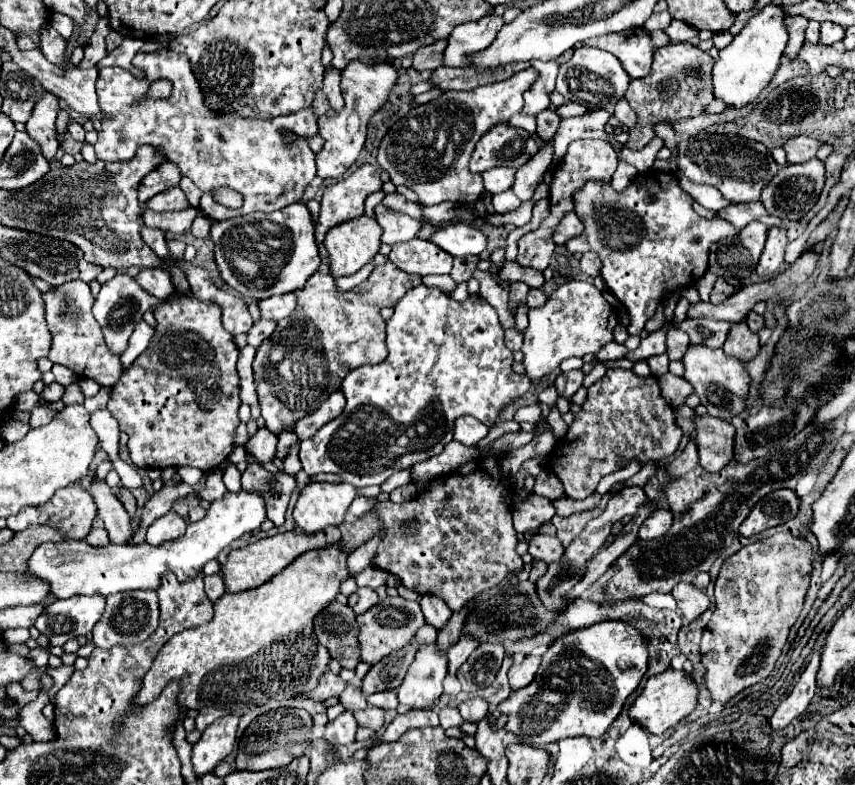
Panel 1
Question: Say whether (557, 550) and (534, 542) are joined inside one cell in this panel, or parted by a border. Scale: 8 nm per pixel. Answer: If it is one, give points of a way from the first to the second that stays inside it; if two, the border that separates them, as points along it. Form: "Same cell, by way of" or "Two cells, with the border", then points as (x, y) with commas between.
Same cell, by way of (554, 545)

